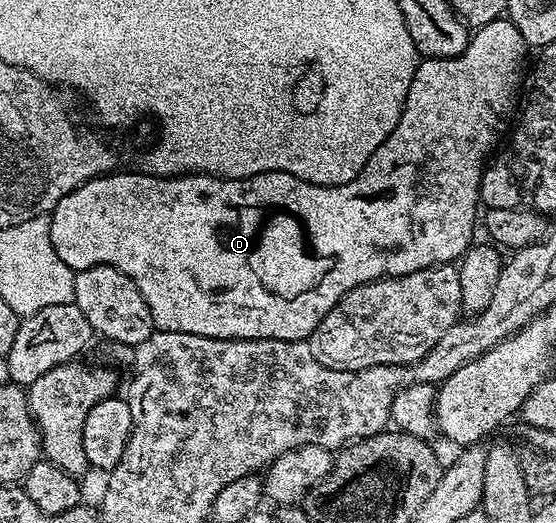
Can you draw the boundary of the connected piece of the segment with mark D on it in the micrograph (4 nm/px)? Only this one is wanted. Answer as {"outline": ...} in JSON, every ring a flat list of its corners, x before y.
{"outline":[[500,17,478,28,468,38,467,48,457,57,423,59,413,73,413,85,409,85,409,97,405,97,405,105,397,121,397,129,393,129,393,133,389,133,387,140,375,150,373,157,369,157,361,173,357,173,357,177,345,185,314,187,311,183,280,171,261,173,248,179,222,179,220,175,198,173,164,177,140,173,138,170,137,172,120,170,118,173,108,173,98,175,95,179,88,179,86,183,82,183,77,189,61,197,61,201,57,201,57,205,49,212,53,249,57,257,61,257,61,261,65,261,65,265,69,265,69,269,73,272,81,272,91,266,113,266,120,273,127,274,133,284,137,285,137,289,145,299,145,304,149,305,154,326,160,331,193,333,214,339,276,339,294,343,310,340,311,334,315,332,317,325,321,325,329,309,333,309,333,305,337,305,340,297,352,291,354,287,378,279,392,279,405,273,417,273,417,269,427,269,433,265,455,263,466,253,476,238,477,216,481,211,479,179,483,175,485,166,483,155,490,156,491,147,500,146,512,122,513,112,516,110,515,98,519,95,519,86,522,83,524,86,525,83,523,62,526,61,527,54,529,54,527,42,525,37,521,37,517,25,513,25,506,17]]}

